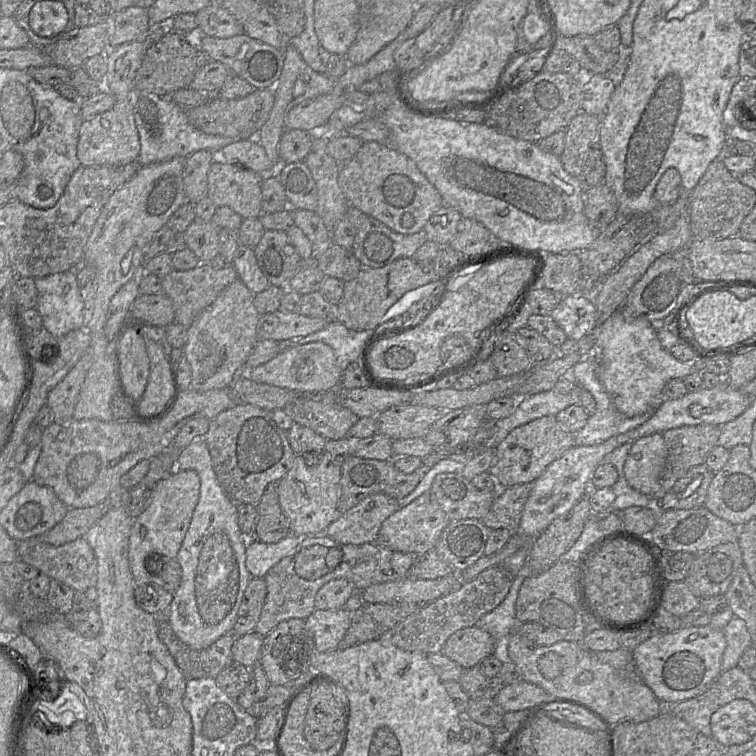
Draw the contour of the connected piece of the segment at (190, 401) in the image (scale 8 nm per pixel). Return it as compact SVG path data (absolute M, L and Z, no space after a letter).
M229 388L209 391L184 390L169 413L155 423L98 419L51 423L42 432L41 452L32 481L50 487L68 509L88 508L104 501L119 487L120 478L138 462L150 460L172 447L179 430L196 418L212 420L236 404Z

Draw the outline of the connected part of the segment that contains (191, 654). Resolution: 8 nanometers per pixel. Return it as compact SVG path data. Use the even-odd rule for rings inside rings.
M167 620L158 623L158 636L188 679L214 678L234 662L232 645L239 636L228 632L203 649L192 649L173 632Z

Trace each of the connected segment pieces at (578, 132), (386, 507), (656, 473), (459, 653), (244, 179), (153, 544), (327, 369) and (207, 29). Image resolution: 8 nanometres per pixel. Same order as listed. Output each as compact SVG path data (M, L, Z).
M579 112L565 129L565 147L559 158L571 176L583 178L588 154L597 146L600 122L599 116Z
M378 493L367 496L331 522L325 534L341 544L376 542L383 522L398 511L398 499Z
M662 433L634 440L623 468L628 485L647 496L660 495L666 458L667 448Z
M477 627L463 628L446 641L442 652L464 669L479 667L487 657L497 653L501 644L487 631Z
M216 158L207 174L207 193L214 204L227 206L243 219L258 218L262 213L261 184L264 176Z
M175 469L160 480L150 491L150 499L145 510L134 519L129 535L128 562L136 586L150 583L150 573L145 570L147 563L155 563L159 558L176 559L188 530L200 494L200 478L194 470Z
M320 341L304 345L296 345L279 352L268 362L255 368L244 369L251 380L257 383L269 384L297 393L323 393L340 387L342 371L337 366L333 349Z
M209 4L198 11L196 18L201 35L229 38L244 34L242 24L227 10L215 4Z

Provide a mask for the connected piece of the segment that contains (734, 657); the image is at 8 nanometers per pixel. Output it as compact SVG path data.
M733 617L722 631L726 640L721 660L721 671L724 672L738 666L740 656L751 646L751 637L745 622L737 617Z

